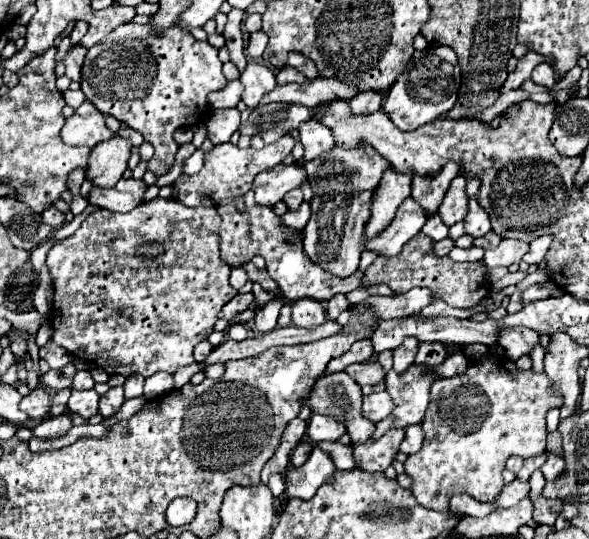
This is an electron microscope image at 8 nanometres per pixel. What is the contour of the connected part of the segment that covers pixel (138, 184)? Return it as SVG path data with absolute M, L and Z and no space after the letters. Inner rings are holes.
M119 179L115 187L101 189L101 187L91 187L91 193L87 197L89 205L109 209L109 211L121 211L127 213L129 209L137 207L143 203L143 193L147 185L137 179Z

